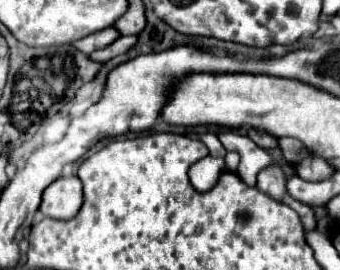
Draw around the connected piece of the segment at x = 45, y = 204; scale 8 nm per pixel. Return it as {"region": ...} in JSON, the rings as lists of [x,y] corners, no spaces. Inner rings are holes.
{"region":[[[77,176],[57,178],[53,184],[45,188],[39,210],[49,218],[69,220],[79,212],[81,202],[83,202],[81,180]]]}

